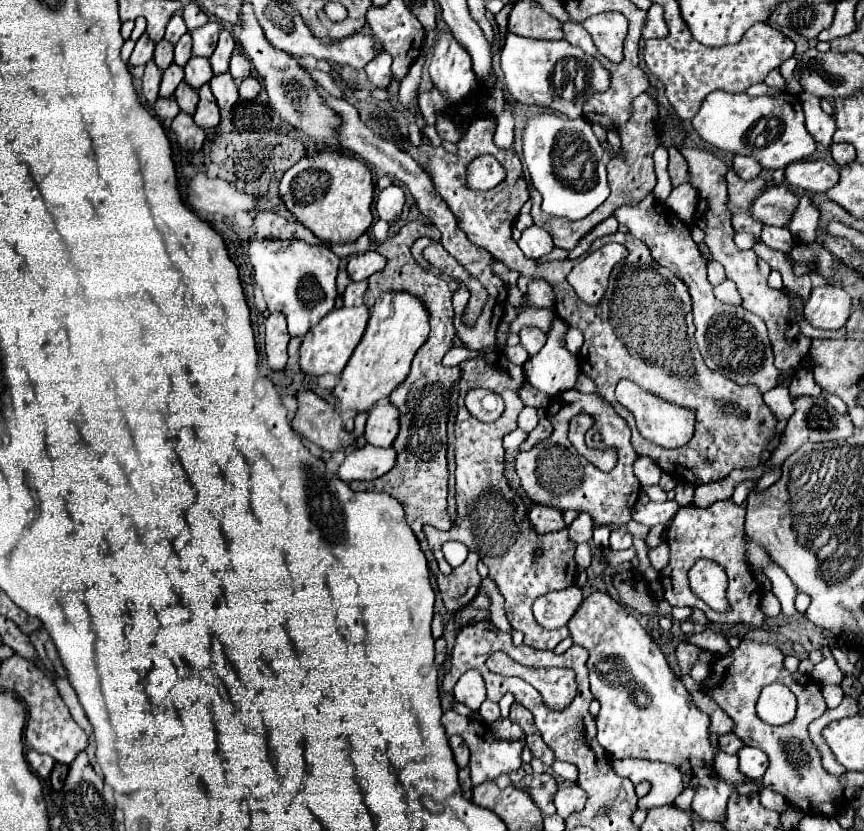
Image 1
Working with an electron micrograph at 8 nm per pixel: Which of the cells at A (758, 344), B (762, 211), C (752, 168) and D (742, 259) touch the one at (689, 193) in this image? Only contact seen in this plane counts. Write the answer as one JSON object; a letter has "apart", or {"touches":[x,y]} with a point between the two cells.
{"A":{"touches":[676,214]},"B":"apart","C":"apart","D":{"touches":[697,200]}}

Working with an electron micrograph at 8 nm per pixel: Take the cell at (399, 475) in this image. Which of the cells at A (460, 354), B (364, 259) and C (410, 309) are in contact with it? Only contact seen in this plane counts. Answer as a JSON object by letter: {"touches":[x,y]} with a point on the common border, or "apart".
{"A":{"touches":[444,356]},"B":{"touches":[379,269]},"C":{"touches":[426,338]}}

